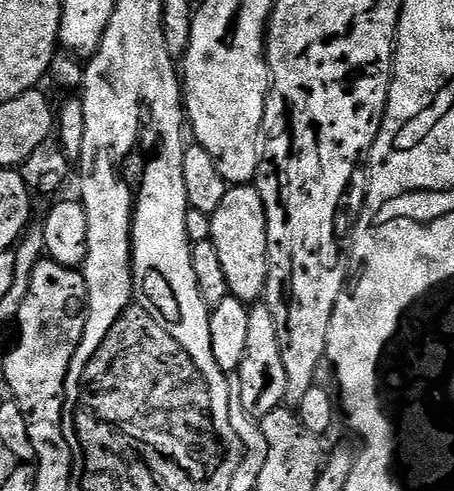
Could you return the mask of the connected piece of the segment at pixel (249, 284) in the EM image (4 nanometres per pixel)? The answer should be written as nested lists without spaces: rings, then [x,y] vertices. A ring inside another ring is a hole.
[[[254,186],[229,187],[222,206],[212,212],[211,218],[211,242],[218,250],[229,293],[245,302],[259,301],[268,285],[268,219],[258,190]]]

